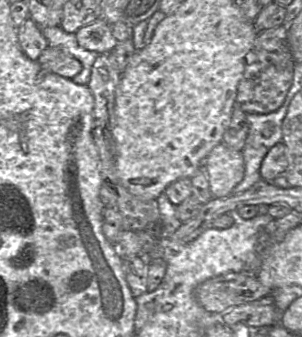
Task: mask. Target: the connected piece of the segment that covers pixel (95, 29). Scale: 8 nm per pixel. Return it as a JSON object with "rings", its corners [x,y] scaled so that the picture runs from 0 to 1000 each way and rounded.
{"rings":[[[338,53],[265,80],[248,95],[258,131],[318,157],[364,157],[391,131],[371,101],[368,77]]]}

